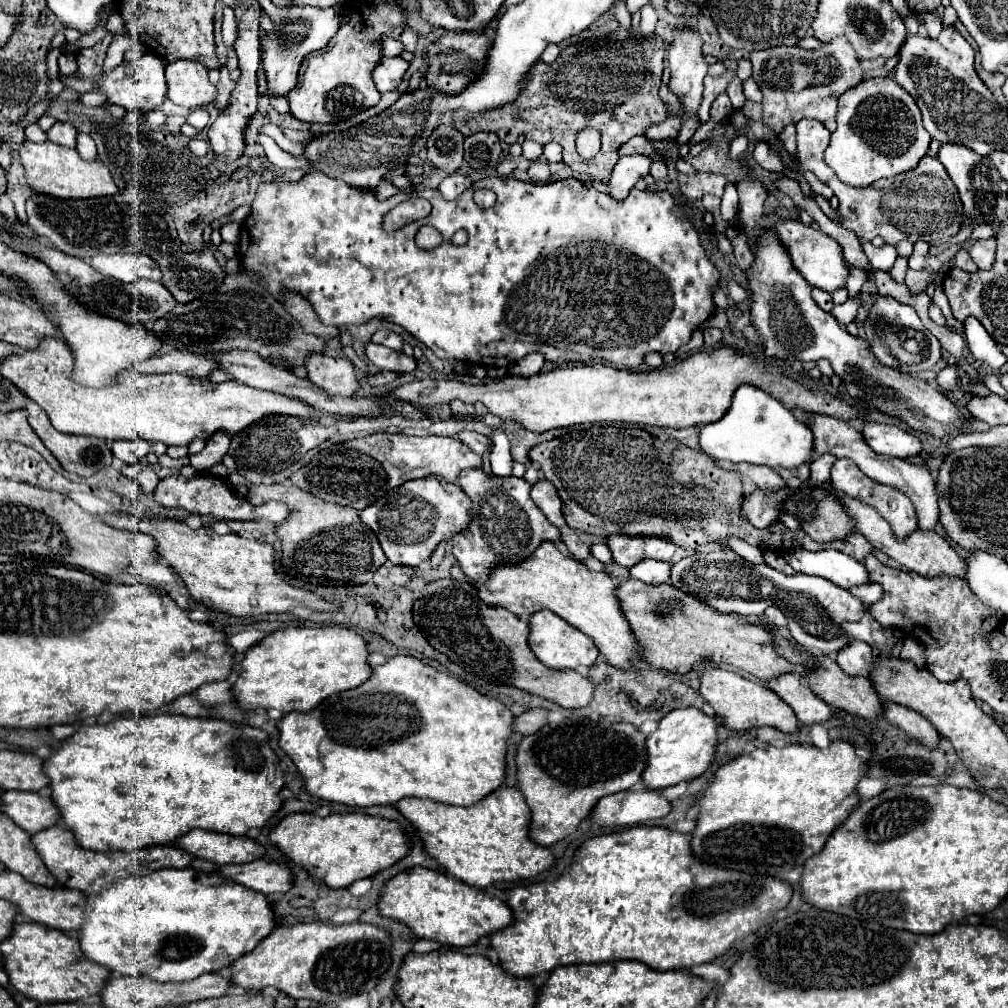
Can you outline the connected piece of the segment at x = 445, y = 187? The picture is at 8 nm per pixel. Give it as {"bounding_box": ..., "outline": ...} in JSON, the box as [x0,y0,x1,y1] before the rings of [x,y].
{"bounding_box":[439,175,471,201],"outline":[[[449,175],[447,179],[443,179],[441,181],[441,185],[439,185],[439,193],[447,199],[447,201],[453,201],[453,199],[457,199],[465,189],[469,189],[469,185],[471,185],[471,179],[469,177],[463,177],[463,175]]]}

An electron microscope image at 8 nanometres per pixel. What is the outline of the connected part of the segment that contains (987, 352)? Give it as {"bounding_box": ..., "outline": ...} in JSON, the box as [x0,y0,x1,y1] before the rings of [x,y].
{"bounding_box":[963,317,1007,369],"outline":[[[973,317],[965,319],[963,323],[965,323],[965,341],[975,361],[981,361],[991,369],[1003,367],[1007,363],[1007,357],[1001,353],[1001,345],[995,343],[993,337],[989,337],[985,327]]]}

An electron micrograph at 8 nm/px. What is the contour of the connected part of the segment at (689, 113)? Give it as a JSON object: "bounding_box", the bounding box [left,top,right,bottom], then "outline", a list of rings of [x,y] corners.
{"bounding_box":[667,29,707,121],"outline":[[[683,29],[675,33],[675,41],[669,49],[669,69],[671,69],[671,79],[669,79],[669,91],[679,99],[679,109],[677,111],[667,111],[669,117],[677,117],[681,121],[693,119],[699,121],[697,111],[701,105],[701,93],[703,93],[703,77],[707,75],[707,63],[703,61],[701,53],[701,39],[695,31]]]}

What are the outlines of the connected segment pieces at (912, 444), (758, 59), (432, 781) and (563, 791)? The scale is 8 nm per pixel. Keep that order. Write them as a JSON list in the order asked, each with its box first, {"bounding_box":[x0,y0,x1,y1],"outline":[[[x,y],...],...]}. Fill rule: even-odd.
[{"bounding_box":[863,423,921,457],"outline":[[[865,423],[863,425],[863,437],[867,445],[879,453],[879,455],[889,455],[889,457],[911,457],[921,453],[921,443],[915,435],[895,427],[895,425],[885,425],[885,423]]]},{"bounding_box":[751,37,863,133],"outline":[[[837,37],[819,51],[807,51],[803,47],[775,47],[767,51],[751,53],[753,63],[753,81],[763,91],[763,123],[775,129],[777,133],[791,121],[801,121],[803,117],[813,119],[835,119],[837,117],[837,99],[845,89],[855,87],[863,79],[863,69],[859,59],[845,41]],[[835,55],[835,65],[831,71],[831,59]]]},{"bounding_box":[279,655,513,807],"outline":[[[395,655],[391,659],[387,659],[383,665],[373,667],[371,677],[355,687],[355,689],[347,689],[343,693],[331,695],[327,697],[319,707],[315,707],[309,713],[289,713],[283,715],[283,719],[279,721],[279,747],[291,757],[291,761],[295,763],[297,771],[303,777],[305,789],[307,793],[311,793],[313,797],[325,799],[325,801],[333,801],[333,803],[345,803],[351,807],[371,807],[371,805],[387,805],[387,803],[397,803],[403,797],[423,797],[423,799],[431,799],[431,801],[439,801],[439,803],[449,803],[449,805],[473,805],[479,799],[483,799],[485,795],[489,795],[491,791],[499,789],[499,785],[503,783],[505,777],[505,747],[507,747],[507,739],[511,735],[511,723],[513,723],[513,713],[495,697],[487,697],[481,695],[477,689],[469,687],[467,683],[461,683],[459,679],[441,673],[429,665],[423,665],[417,657],[411,655]]]},{"bounding_box":[515,715,647,847],"outline":[[[597,715],[563,719],[557,725],[545,725],[537,733],[523,737],[515,751],[515,765],[517,765],[517,789],[525,795],[525,801],[531,807],[529,839],[537,845],[549,847],[561,841],[563,837],[575,833],[579,823],[591,813],[591,809],[601,797],[631,789],[639,781],[645,763],[647,763],[645,735],[639,733],[639,729],[633,727],[631,723],[603,721]]]}]

